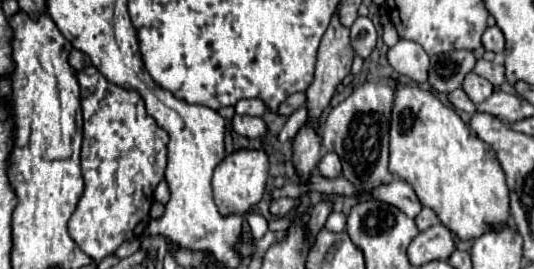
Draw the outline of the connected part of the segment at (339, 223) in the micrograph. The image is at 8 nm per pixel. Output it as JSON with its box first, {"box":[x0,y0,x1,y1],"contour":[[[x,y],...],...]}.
{"box":[326,211,346,233],"contour":[[[332,211],[332,213],[328,215],[326,229],[328,229],[328,231],[336,231],[336,233],[338,233],[338,231],[344,231],[344,229],[346,229],[346,215]]]}

